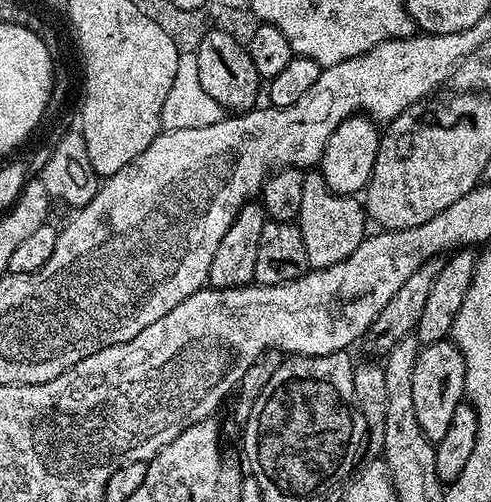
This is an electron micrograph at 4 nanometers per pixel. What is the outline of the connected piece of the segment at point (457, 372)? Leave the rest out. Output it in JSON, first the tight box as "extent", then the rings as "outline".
{"extent":[414,340,466,444],"outline":[[[445,340],[423,347],[414,364],[414,410],[418,416],[418,426],[433,444],[440,442],[454,420],[454,408],[465,401],[464,380],[466,364],[455,341]]]}

